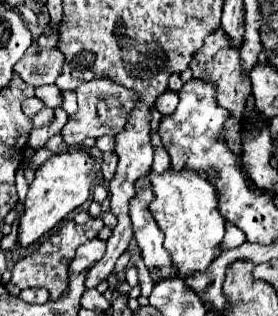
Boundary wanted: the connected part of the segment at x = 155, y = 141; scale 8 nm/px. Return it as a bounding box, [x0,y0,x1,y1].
[151,132,171,174]

